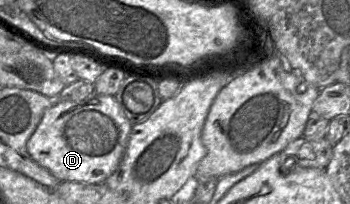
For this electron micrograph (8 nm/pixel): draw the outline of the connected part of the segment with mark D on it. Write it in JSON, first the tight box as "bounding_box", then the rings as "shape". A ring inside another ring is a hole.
{"bounding_box":[27,93,133,182],"shape":[[[92,93],[80,101],[63,101],[45,111],[37,128],[27,141],[27,151],[34,161],[46,168],[59,182],[104,182],[118,168],[133,128],[115,96]]]}

